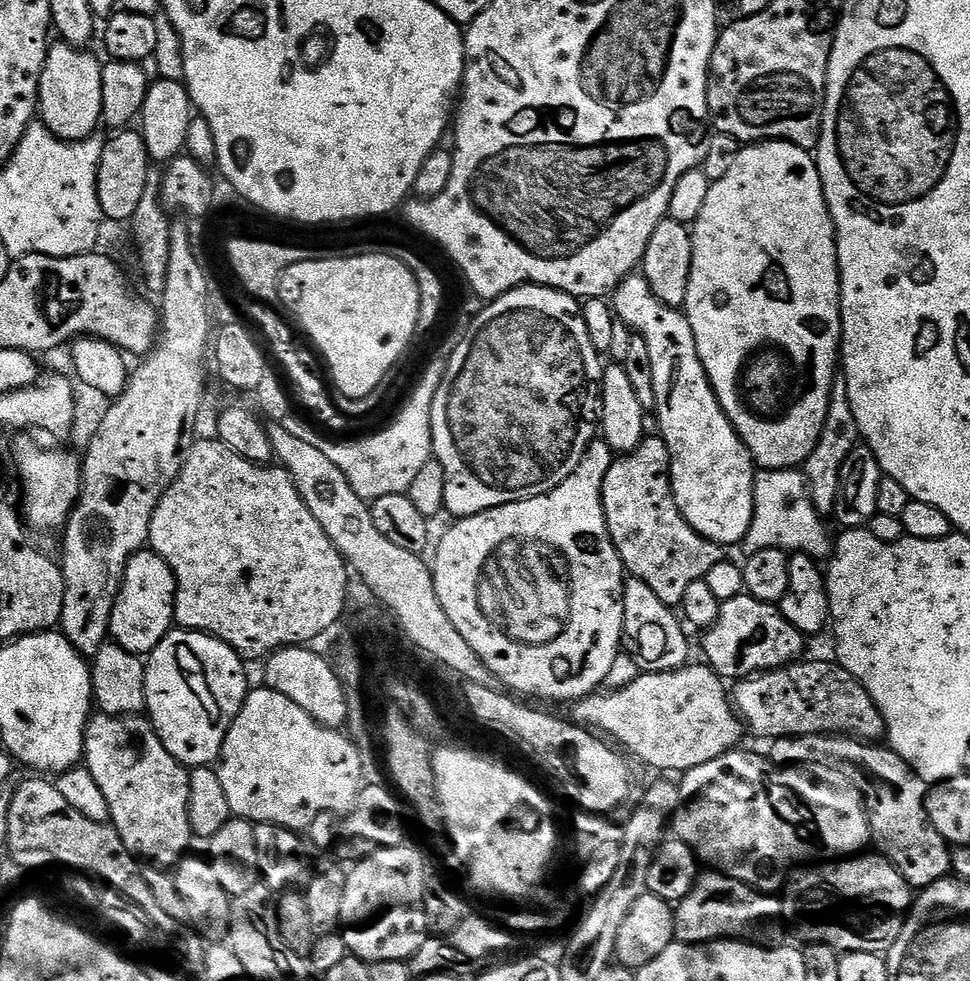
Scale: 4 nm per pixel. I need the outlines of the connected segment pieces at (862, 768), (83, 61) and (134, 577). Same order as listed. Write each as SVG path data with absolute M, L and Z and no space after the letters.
M806 734L805 736L783 736L781 740L771 741L770 759L777 766L807 766L824 764L835 768L848 777L860 792L864 800L864 809L868 812L868 831L871 843L876 843L875 851L902 874L902 878L913 890L929 888L934 882L945 879L952 872L952 852L948 841L938 834L930 814L926 810L925 798L930 788L902 757L887 746L876 742L855 740L853 736L831 736L830 734Z
M63 42L53 43L49 47L40 79L38 116L59 140L79 142L101 127L102 60L90 53Z
M135 552L126 566L116 605L112 611L110 636L128 652L151 654L168 633L173 631L176 619L176 574L157 552Z

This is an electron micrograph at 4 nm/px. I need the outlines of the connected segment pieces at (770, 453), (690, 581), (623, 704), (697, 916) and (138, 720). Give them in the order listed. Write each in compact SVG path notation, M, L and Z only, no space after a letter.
M765 140L752 142L744 148L732 160L732 165L712 180L710 190L706 194L706 206L702 206L702 214L690 225L692 233L692 273L690 274L690 286L686 290L686 302L683 313L688 317L690 326L694 330L694 342L698 346L698 358L702 358L702 366L706 370L706 378L710 378L710 386L722 406L722 410L730 418L736 433L742 438L742 442L748 448L752 456L752 462L760 470L782 470L783 468L799 469L804 461L810 458L814 446L818 446L818 438L823 432L823 424L826 422L828 403L831 402L832 381L838 375L838 353L840 350L840 263L836 261L836 225L832 222L832 215L828 213L828 203L824 197L824 187L820 181L820 167L816 164L813 153L807 148L799 148L785 140Z
M649 435L634 451L613 459L610 470L604 476L602 486L602 506L610 538L618 550L620 560L624 563L624 571L631 579L641 580L662 598L662 602L669 606L680 606L684 603L686 590L694 586L694 582L702 580L718 562L726 559L723 547L710 542L698 534L682 518L672 493L672 455L668 443L659 435Z
M692 662L674 672L645 672L630 686L597 690L571 705L571 719L605 737L613 736L608 738L625 753L633 752L660 774L683 774L702 766L702 762L714 762L739 745L736 743L746 728L736 714L725 681L700 664Z
M708 870L697 879L694 890L675 905L676 940L681 944L707 944L710 940L742 940L761 946L776 946L781 943L785 925L782 923L782 904L775 895L758 892L749 884L723 876L715 870Z
M93 715L84 735L84 760L90 774L94 774L94 782L98 782L102 794L106 794L106 803L109 804L112 815L110 823L122 838L122 842L126 842L129 850L141 861L165 870L175 869L191 849L188 847L194 843L188 817L189 769L176 761L170 754L170 750L166 750L166 746L162 746L147 715Z

